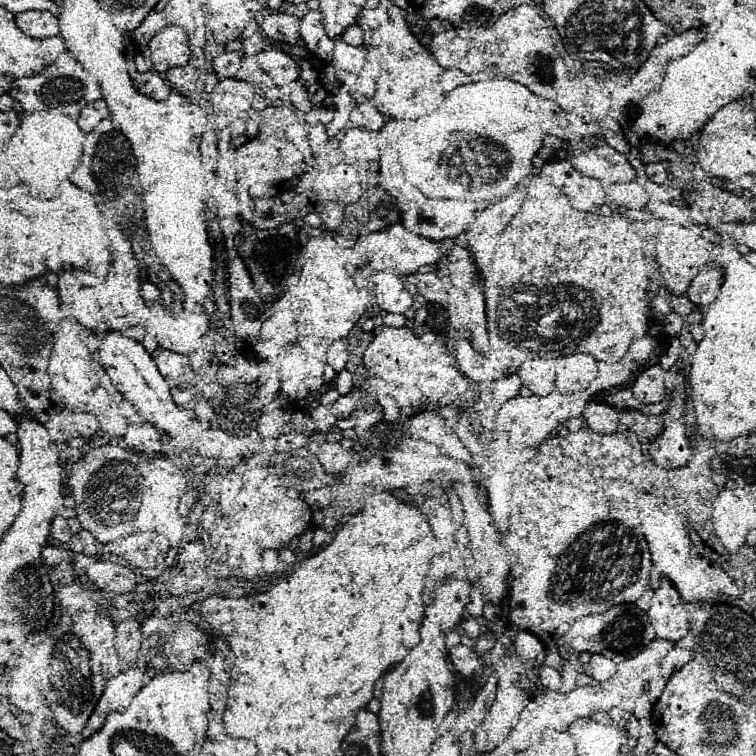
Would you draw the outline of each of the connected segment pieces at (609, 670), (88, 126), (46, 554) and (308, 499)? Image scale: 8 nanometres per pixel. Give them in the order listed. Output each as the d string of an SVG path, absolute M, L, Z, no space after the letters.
M594 654L590 660L590 676L598 682L606 682L614 676L614 664L606 656Z
M104 100L90 102L88 106L82 108L82 112L78 116L78 128L82 132L90 132L98 122L102 122L102 118L106 118L106 114L108 114L108 110L106 110Z
M46 546L40 556L42 556L42 560L44 560L46 566L58 566L62 562L64 548L60 548L60 546Z
M318 488L318 490L310 490L310 492L300 494L300 498L306 504L310 504L312 508L328 508L330 500L332 500L332 494L330 494L328 488Z

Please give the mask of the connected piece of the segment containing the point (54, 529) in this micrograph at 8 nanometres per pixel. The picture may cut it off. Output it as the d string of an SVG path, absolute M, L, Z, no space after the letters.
M54 516L52 526L50 526L50 534L52 534L56 540L60 540L60 542L68 544L68 542L72 540L72 536L78 532L78 528L80 528L80 524L78 524L78 520L76 520L76 518Z

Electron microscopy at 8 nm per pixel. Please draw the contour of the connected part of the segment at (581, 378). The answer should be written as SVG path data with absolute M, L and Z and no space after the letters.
M570 354L566 358L556 358L554 368L558 372L556 388L570 394L584 390L596 378L598 362L590 354Z

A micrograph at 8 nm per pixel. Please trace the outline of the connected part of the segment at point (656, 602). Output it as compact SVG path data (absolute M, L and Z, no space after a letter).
M664 580L664 584L654 592L648 608L648 620L656 630L656 638L668 642L682 640L690 632L685 614L684 602L676 588Z

